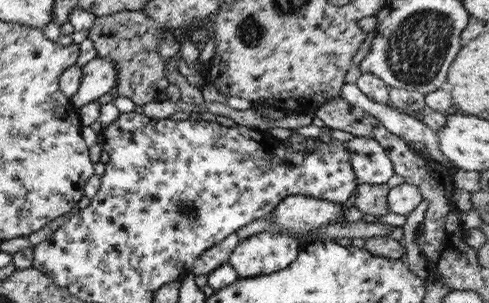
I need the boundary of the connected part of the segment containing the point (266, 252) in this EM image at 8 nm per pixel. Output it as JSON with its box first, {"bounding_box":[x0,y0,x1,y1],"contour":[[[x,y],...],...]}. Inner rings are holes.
{"bounding_box":[227,230,300,278],"contour":[[[266,230],[240,240],[227,263],[238,278],[267,275],[286,268],[298,256],[300,247],[296,239]]]}

